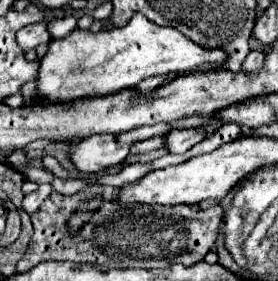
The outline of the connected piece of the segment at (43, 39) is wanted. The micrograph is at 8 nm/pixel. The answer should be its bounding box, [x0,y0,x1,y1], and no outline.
[16,22,52,50]

